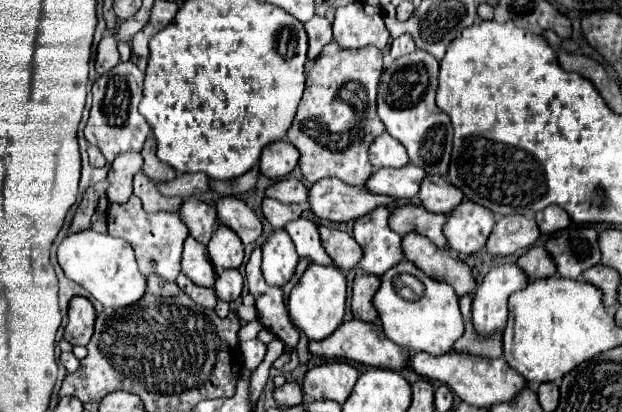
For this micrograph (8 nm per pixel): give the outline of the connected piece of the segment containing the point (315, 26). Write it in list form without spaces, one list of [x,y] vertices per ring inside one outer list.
[[[314,16],[304,24],[304,28],[308,34],[308,60],[314,60],[322,52],[322,48],[332,42],[332,26],[326,18]]]

